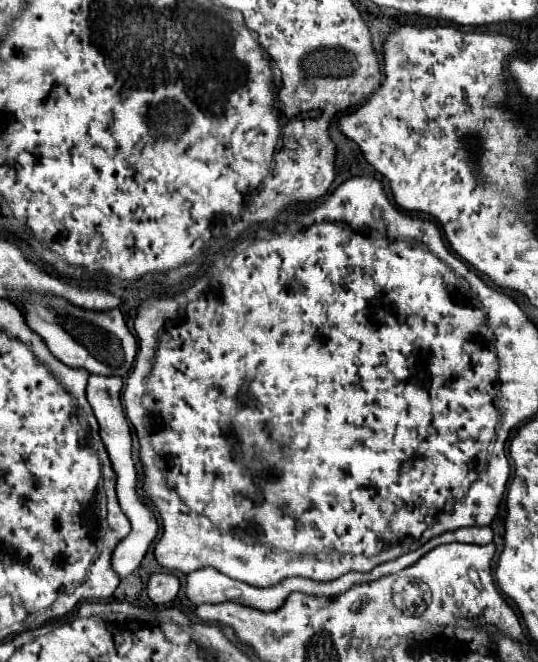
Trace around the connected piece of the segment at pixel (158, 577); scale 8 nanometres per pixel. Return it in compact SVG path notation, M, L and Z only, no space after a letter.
M169 572L153 574L147 582L147 594L155 604L169 604L171 600L175 600L177 592L179 592L179 580Z

